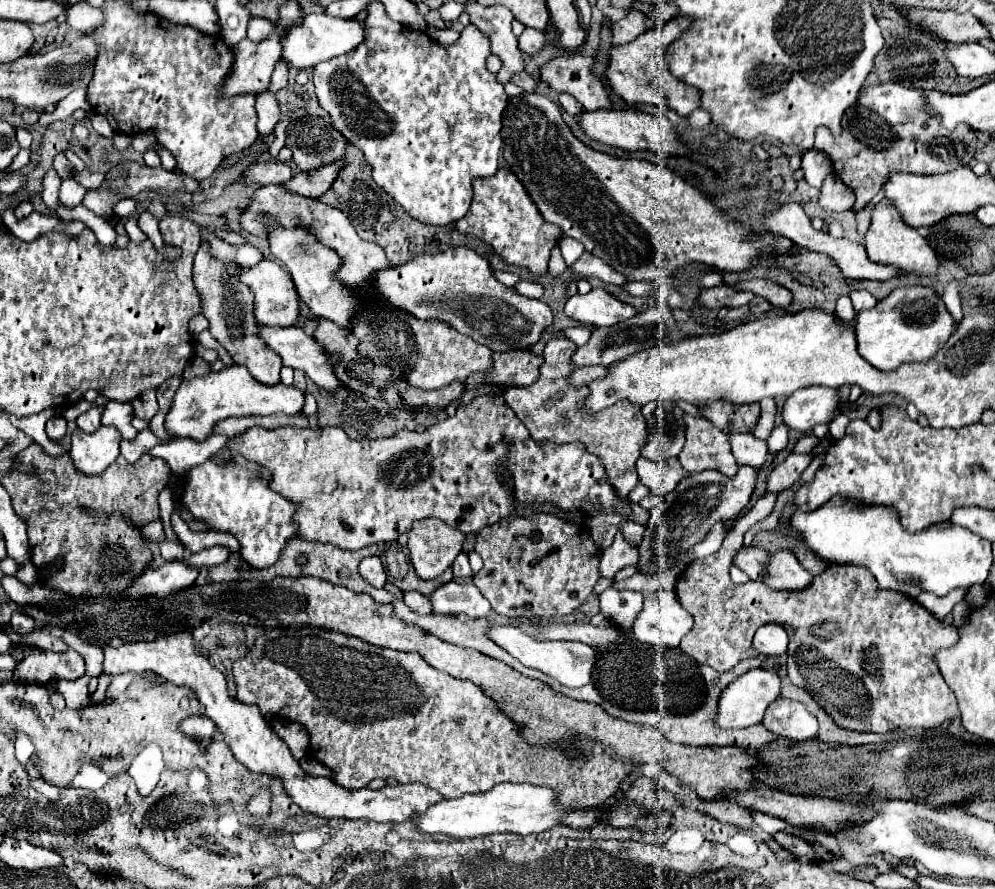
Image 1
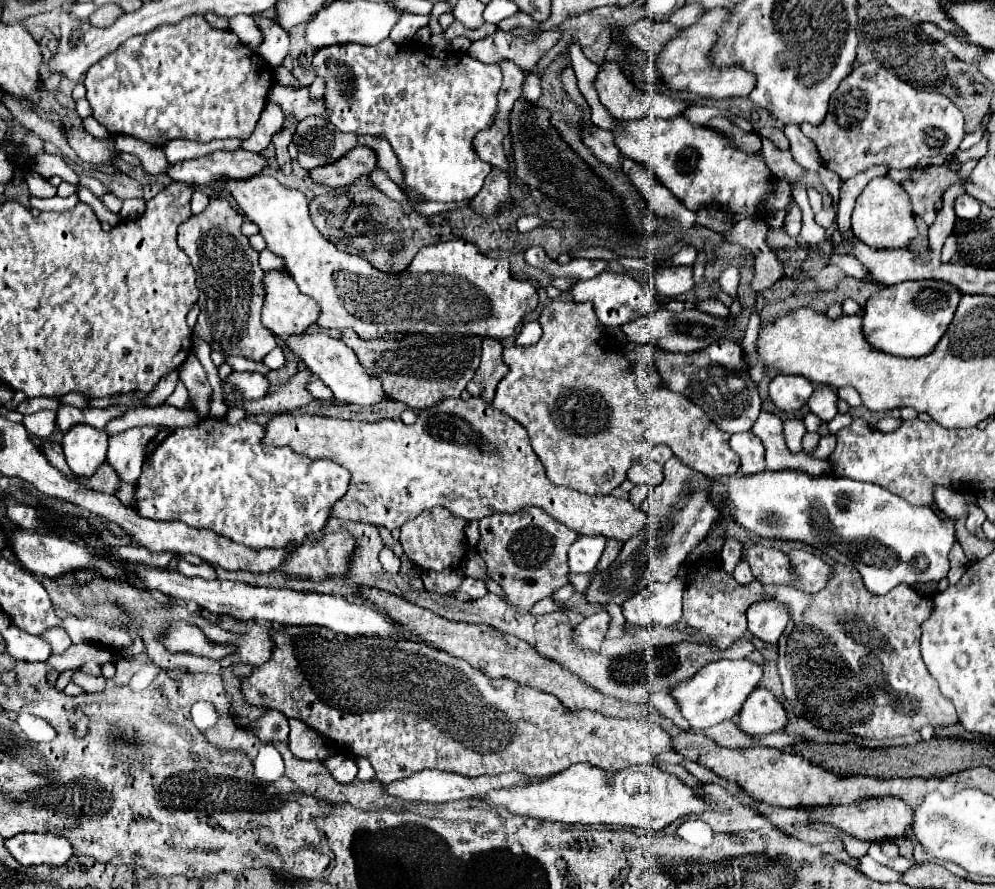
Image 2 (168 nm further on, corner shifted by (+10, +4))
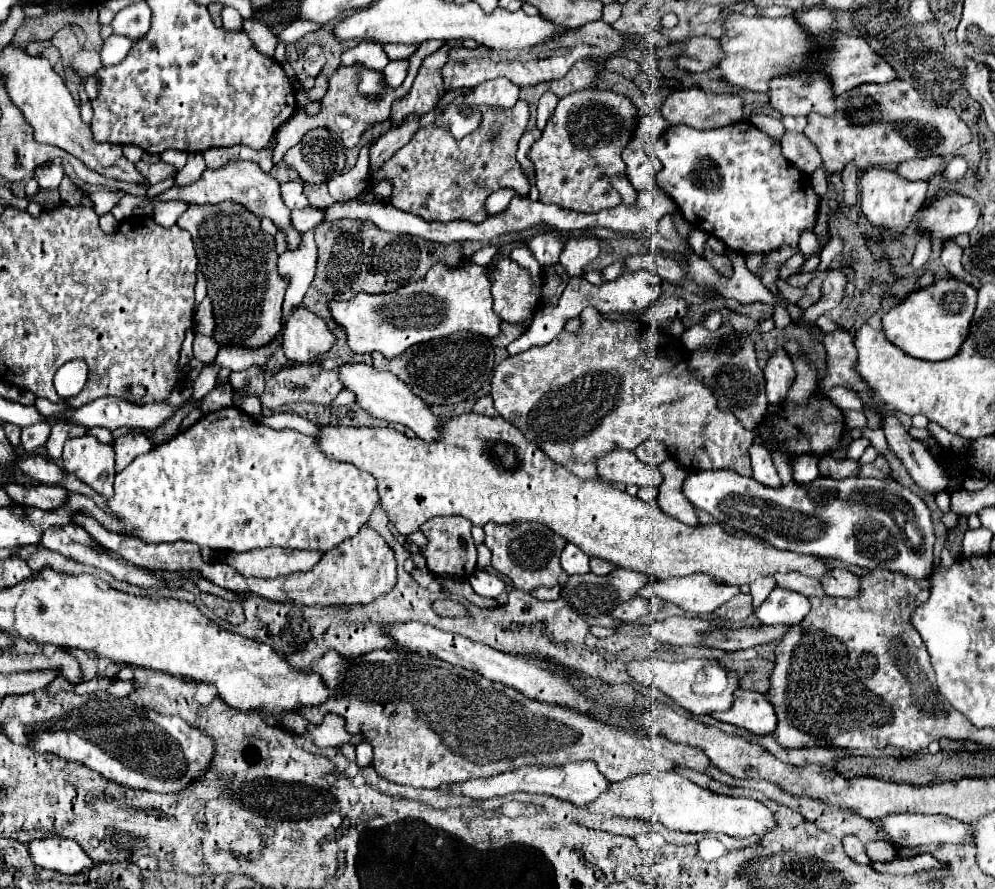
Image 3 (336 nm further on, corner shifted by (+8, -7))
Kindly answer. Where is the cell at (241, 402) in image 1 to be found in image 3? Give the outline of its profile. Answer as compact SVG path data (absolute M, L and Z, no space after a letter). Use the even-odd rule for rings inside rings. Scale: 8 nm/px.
M125 434L125 436L117 438L117 454L115 454L117 464L115 464L115 470L121 472L121 470L127 468L137 456L149 452L149 448L151 448L151 444L149 444L147 438L141 436L141 434L135 434L135 436Z

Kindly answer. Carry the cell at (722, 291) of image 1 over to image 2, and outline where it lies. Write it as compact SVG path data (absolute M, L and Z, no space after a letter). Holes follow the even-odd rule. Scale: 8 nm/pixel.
M769 251L767 259L759 257L755 261L755 279L751 283L751 289L759 293L759 291L771 287L777 279L781 279L781 275L783 275L781 261L779 261L779 257L773 251Z

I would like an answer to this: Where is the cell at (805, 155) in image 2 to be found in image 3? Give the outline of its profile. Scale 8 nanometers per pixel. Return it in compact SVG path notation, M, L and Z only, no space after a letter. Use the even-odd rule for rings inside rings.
M783 116L781 122L783 122L785 130L789 130L789 132L803 132L803 128L807 124L805 118L793 118L793 116Z

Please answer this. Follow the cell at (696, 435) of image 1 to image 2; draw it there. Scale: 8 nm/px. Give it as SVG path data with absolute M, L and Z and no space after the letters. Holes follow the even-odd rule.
M553 301L541 311L543 337L535 345L503 351L509 373L497 385L493 407L505 411L527 429L531 447L541 459L549 481L595 497L611 495L627 479L631 459L643 457L645 447L655 443L665 443L677 459L709 479L735 475L739 471L739 457L729 449L729 433L719 431L699 407L679 393L663 387L639 389L635 377L627 373L631 365L619 355L621 347L609 341L597 329L597 323L591 303Z

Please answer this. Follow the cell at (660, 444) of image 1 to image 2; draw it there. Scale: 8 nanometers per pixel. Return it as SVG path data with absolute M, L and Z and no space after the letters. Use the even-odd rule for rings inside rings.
M655 445L655 447L651 447L651 453L649 453L649 457L655 459L657 463L661 463L661 465L663 465L671 455L673 455L673 453L671 453L671 449L669 449L667 445Z

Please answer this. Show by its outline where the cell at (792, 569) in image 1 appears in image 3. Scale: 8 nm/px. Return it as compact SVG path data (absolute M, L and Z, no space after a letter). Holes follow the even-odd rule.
M835 568L829 574L821 578L823 590L827 596L843 596L843 598L855 598L859 594L861 578L851 574L849 570Z

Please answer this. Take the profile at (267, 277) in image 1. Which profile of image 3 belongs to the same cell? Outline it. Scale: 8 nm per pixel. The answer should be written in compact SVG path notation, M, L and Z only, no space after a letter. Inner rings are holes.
M299 306L283 330L283 352L291 362L309 364L329 352L337 342L323 318Z

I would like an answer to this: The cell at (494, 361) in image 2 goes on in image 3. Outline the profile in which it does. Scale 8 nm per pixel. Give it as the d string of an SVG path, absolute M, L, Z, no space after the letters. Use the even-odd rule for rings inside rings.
M483 396L483 398L479 398L479 400L475 402L475 406L473 406L473 412L483 414L483 416L499 416L497 410L493 408L493 400L491 400L491 396Z

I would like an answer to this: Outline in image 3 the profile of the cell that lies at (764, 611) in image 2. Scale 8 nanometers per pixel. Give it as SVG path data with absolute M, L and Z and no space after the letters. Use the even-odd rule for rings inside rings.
M775 588L755 614L761 624L797 624L807 616L809 610L809 596L797 594L795 590Z

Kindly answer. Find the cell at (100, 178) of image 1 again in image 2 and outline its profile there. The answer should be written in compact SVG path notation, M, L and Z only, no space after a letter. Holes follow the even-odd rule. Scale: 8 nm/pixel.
M73 193L65 199L61 197L53 197L53 199L37 199L37 197L31 197L31 205L37 207L39 211L69 211L71 207L79 205L79 195Z

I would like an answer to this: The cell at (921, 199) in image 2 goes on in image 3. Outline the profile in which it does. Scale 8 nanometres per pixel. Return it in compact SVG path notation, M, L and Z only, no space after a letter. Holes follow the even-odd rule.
M921 236L921 240L917 242L917 248L915 248L911 266L913 266L915 270L919 270L919 268L929 260L929 254L931 254L931 240L929 240L929 236Z

